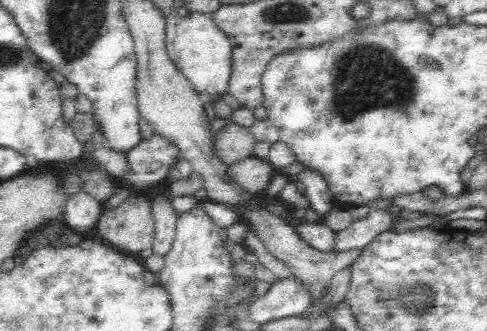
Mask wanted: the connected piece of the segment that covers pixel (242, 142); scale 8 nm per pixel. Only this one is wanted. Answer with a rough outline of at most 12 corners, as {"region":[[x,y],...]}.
{"region":[[220,127],[216,156],[228,166],[252,157],[248,127]]}

